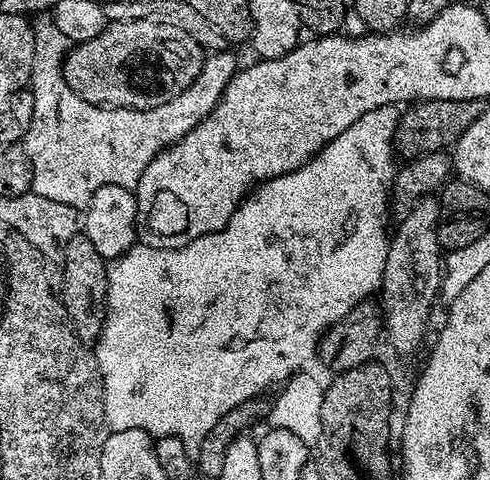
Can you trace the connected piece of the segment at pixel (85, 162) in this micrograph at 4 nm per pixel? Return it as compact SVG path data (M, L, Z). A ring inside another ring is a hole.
M39 16L34 19L33 29L35 32L35 59L29 83L33 96L33 120L27 129L26 138L21 143L33 168L31 189L34 193L45 196L49 200L57 200L61 204L76 208L86 207L91 194L97 192L105 184L134 188L141 180L145 168L162 150L184 138L194 126L201 124L201 120L205 120L205 116L209 116L209 112L213 112L213 108L221 100L229 80L241 66L241 62L238 62L231 52L211 52L204 57L203 67L197 80L193 80L193 84L189 84L189 88L185 88L185 92L181 92L181 96L173 96L173 100L169 100L157 110L95 106L78 95L66 82L63 67L69 43L61 32L61 28L57 28L57 24L50 17Z

